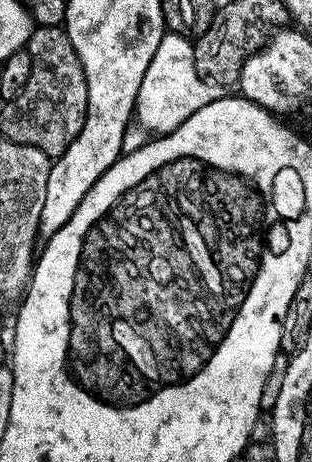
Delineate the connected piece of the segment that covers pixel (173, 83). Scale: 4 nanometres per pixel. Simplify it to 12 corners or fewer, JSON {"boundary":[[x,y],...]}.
{"boundary":[[166,31],[143,74],[135,116],[174,132],[220,100],[195,70],[190,37]]}

